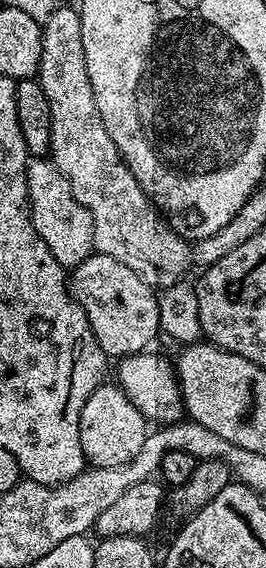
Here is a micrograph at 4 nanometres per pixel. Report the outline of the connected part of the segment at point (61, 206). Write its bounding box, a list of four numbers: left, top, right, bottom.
[27,159,96,270]

